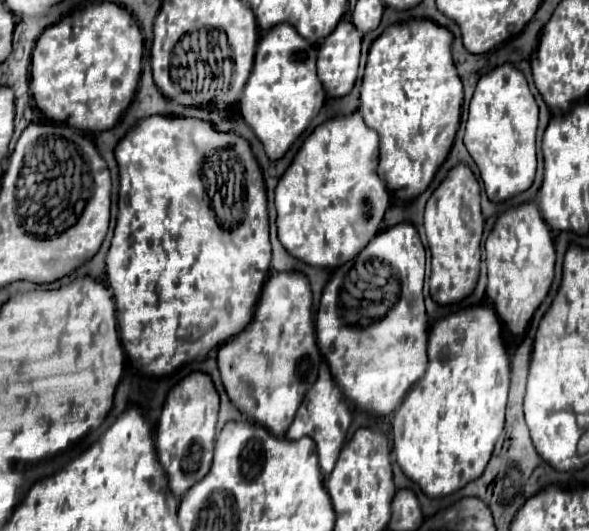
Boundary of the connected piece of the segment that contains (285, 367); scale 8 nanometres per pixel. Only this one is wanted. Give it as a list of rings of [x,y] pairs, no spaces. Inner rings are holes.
[[[298,271],[272,273],[262,287],[252,323],[218,347],[218,367],[226,393],[242,413],[256,419],[272,435],[282,437],[308,387],[316,383],[318,365],[310,283]]]

